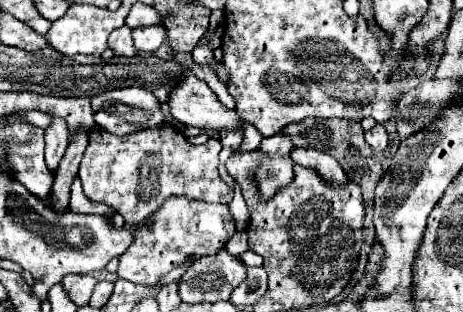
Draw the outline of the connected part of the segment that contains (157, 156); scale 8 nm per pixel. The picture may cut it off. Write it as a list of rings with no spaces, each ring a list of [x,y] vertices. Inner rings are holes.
[[[166,122],[154,128],[140,130],[136,134],[128,134],[128,136],[116,136],[116,134],[108,134],[106,130],[92,128],[88,134],[88,148],[80,162],[80,180],[84,186],[84,194],[94,202],[104,202],[112,206],[118,214],[124,216],[124,228],[130,230],[130,228],[136,228],[154,210],[158,210],[160,202],[164,202],[164,198],[168,198],[170,194],[182,194],[192,200],[230,204],[232,190],[220,180],[220,174],[218,174],[220,148],[222,148],[220,142],[212,138],[202,146],[194,146],[186,140],[182,132],[178,132],[178,128]]]

